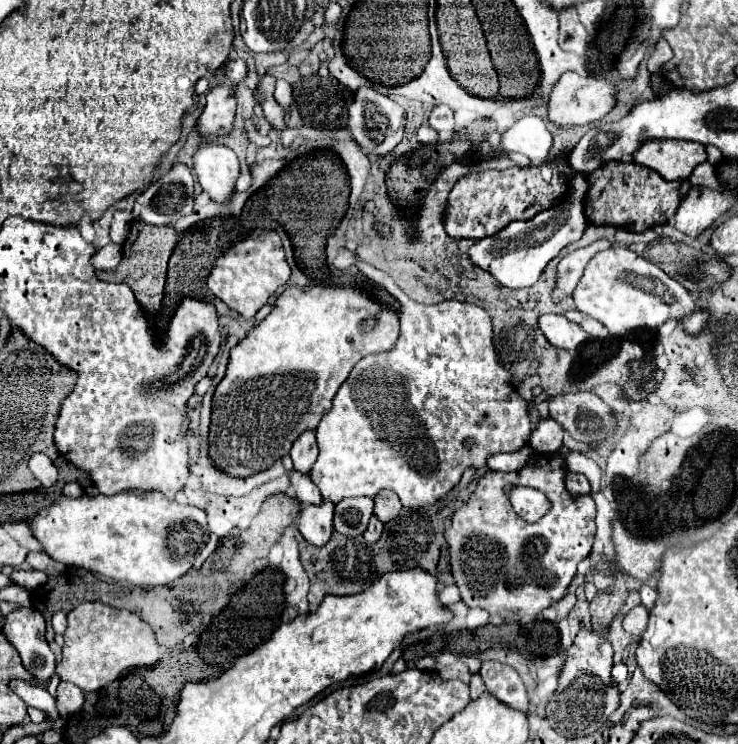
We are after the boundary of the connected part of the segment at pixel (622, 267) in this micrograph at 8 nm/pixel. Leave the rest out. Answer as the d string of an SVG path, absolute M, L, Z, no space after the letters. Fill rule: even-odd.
M610 247L588 261L582 279L574 289L574 301L578 311L606 325L616 337L634 329L656 329L670 317L682 321L684 331L694 337L694 333L698 333L698 325L702 329L710 321L710 313L698 309L696 299L684 285L626 247ZM694 325L696 331L692 331Z

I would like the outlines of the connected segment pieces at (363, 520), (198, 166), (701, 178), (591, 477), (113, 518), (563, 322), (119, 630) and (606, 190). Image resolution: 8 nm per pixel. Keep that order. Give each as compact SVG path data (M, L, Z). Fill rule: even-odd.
M368 497L346 499L334 507L334 529L344 537L360 537L374 513L374 501Z
M204 145L194 155L194 171L202 189L216 203L230 203L240 175L238 157L230 147Z
M708 161L700 163L700 165L694 169L694 173L692 173L688 179L690 179L690 183L702 183L702 185L706 185L706 187L718 185L716 177L712 177L712 165L710 165Z
M570 451L570 455L566 457L566 467L568 467L568 471L586 475L590 485L592 485L592 493L598 491L598 481L602 477L602 469L590 457L586 457L586 455L578 453L578 451Z
M122 491L112 497L82 495L78 499L62 499L36 515L30 527L44 545L44 551L56 561L140 587L174 583L188 573L210 537L202 509L168 501L158 491Z
M542 315L540 329L550 341L550 345L562 349L574 351L582 341L588 339L588 333L582 329L582 325L568 321L564 315Z
M82 603L72 613L68 613L68 629L64 633L62 659L60 659L60 663L56 663L56 675L60 677L60 681L74 683L82 691L100 691L104 685L119 679L126 669L152 667L160 661L160 657L162 657L162 651L154 639L152 629L136 613L118 611L104 603Z
M608 161L606 165L602 165L602 169L596 169L590 175L590 191L586 197L586 217L594 225L612 225L612 227L620 227L626 231L642 233L642 231L652 229L656 225L664 225L674 217L674 213L680 205L680 199L682 199L680 185L682 185L682 181L666 181L660 173L656 173L648 167L642 167L638 163Z

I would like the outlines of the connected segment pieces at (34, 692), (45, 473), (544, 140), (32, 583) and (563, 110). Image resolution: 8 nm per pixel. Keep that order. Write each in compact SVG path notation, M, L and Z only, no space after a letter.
M18 679L12 681L10 685L12 685L14 693L16 693L26 705L44 711L44 713L48 715L46 721L58 721L58 719L60 719L60 713L58 713L58 709L56 709L56 701L54 701L54 697L52 697L46 689L34 687L34 685L24 683L24 681L18 681Z
M34 453L30 457L30 461L28 461L28 467L34 473L34 477L42 483L44 489L52 487L56 483L56 479L58 479L58 471L56 471L54 463L44 453Z
M528 115L502 135L502 147L504 151L522 153L532 159L534 165L540 165L550 153L552 135L540 117Z
M16 569L12 573L12 579L16 583L22 583L22 585L30 587L30 589L36 589L36 587L40 587L40 585L46 583L48 575L46 573L40 573L40 571L22 571L22 569Z
M564 73L554 85L548 99L548 119L556 127L574 127L574 125L590 125L602 119L614 107L614 85L610 81L600 81L594 77L580 77L578 73Z

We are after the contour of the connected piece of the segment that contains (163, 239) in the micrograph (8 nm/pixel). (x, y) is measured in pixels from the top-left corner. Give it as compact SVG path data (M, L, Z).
M134 221L128 239L122 245L122 261L118 263L118 267L114 271L96 273L96 277L102 281L130 285L130 289L136 295L136 301L146 311L146 317L150 319L150 323L154 323L154 315L160 311L160 305L162 305L168 259L170 259L176 243L178 243L178 233L170 225L154 227L144 221Z

